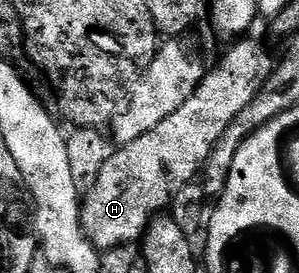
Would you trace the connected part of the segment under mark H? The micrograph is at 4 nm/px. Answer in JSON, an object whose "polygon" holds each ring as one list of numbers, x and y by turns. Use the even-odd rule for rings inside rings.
{"polygon":[[239,38,235,47,227,49,226,56,211,71,209,68,203,74,202,82,192,97,188,97,188,101,184,101,184,105,180,105,172,117,160,121,156,129,148,129,144,137,136,137,136,141,123,143,111,150,108,161,104,161,104,169,100,169,96,177,96,185,92,185,92,189,85,192,81,200,82,228,88,242,99,252,125,243,138,243,145,236,152,220,161,212,158,210,161,207,169,208,178,190,199,178,202,168,206,166,206,159,212,153,216,141,220,141,224,129,228,129,228,125,236,121,240,109,244,109,244,105,248,105,256,93,260,93,264,81,268,81,274,72,276,59,270,56,270,51,264,44,250,38]]}

